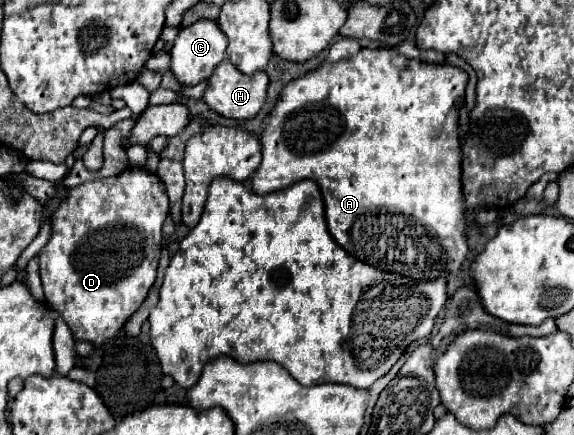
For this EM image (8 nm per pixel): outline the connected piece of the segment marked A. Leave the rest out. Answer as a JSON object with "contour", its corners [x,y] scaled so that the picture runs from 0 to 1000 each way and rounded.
{"contour":[[[631,110],[624,124],[617,124],[606,138],[592,138],[582,147],[564,147],[554,161],[544,161],[530,170],[526,179],[509,184],[495,198],[491,225],[477,248],[477,267],[470,262],[470,285],[456,303],[456,377],[436,409],[436,432],[446,446],[470,446],[488,432],[502,432],[530,409],[547,414],[564,455],[568,474],[568,515],[582,552],[617,593],[672,621],[690,625],[697,634],[725,639],[725,644],[756,644],[763,634],[784,634],[798,630],[805,602],[815,584],[815,556],[812,556],[812,520],[815,497],[808,478],[808,446],[805,446],[805,326],[798,303],[798,257],[808,244],[808,202],[815,193],[815,170],[805,156],[784,152],[784,147],[742,147],[721,133],[707,133],[693,124],[686,110]]]}

